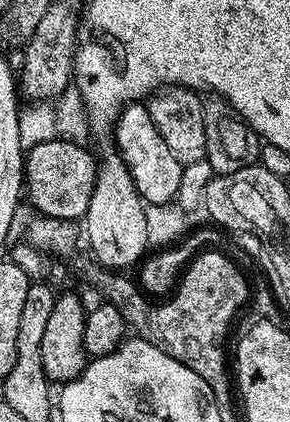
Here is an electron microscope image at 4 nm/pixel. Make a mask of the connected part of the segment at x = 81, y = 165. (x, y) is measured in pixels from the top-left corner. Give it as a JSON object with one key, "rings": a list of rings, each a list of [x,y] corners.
{"rings":[[[59,137],[37,144],[24,157],[24,187],[27,200],[45,218],[82,219],[89,208],[99,163],[86,145],[69,143]]]}

